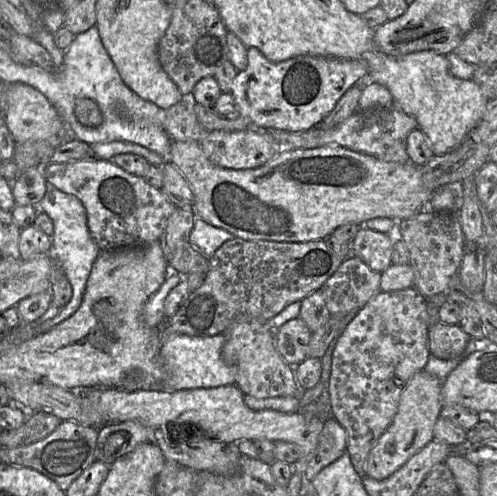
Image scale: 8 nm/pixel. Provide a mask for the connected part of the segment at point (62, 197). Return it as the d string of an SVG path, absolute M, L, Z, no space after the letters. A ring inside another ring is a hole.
M47 182L46 192L37 205L37 208L39 212L44 212L53 221L54 234L52 236L50 254L55 259L57 267L62 270L70 282L72 297L63 308L57 307L56 302L52 301L47 311L37 321L31 323L39 324L50 320L50 326L55 327L73 315L80 307L92 266L101 250L90 235L85 207L74 195L64 193ZM55 307L57 308L55 309Z

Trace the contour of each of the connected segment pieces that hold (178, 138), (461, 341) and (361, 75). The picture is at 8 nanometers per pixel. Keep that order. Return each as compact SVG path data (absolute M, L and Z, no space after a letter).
M190 93L190 95L183 95L180 102L165 110L163 129L172 142L196 141L199 143L210 132L197 120L194 112L195 103Z
M437 321L428 330L428 348L431 355L450 360L463 354L470 338L459 325Z
M256 47L247 49L247 58L247 68L238 71L230 91L238 115L248 118L257 127L288 132L300 132L316 127L335 108L344 93L353 85L362 83L369 72L369 65L363 59L299 55L274 63Z

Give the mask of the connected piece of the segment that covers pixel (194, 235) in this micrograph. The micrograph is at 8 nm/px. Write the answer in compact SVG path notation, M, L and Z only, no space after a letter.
M196 218L188 242L205 257L211 257L224 242L233 238L234 235L225 229Z

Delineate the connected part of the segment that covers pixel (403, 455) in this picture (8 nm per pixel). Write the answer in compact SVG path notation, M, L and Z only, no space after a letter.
M424 369L416 372L403 390L393 421L371 449L366 463L366 475L384 480L400 469L416 452L434 439L433 428L443 407L442 382Z

